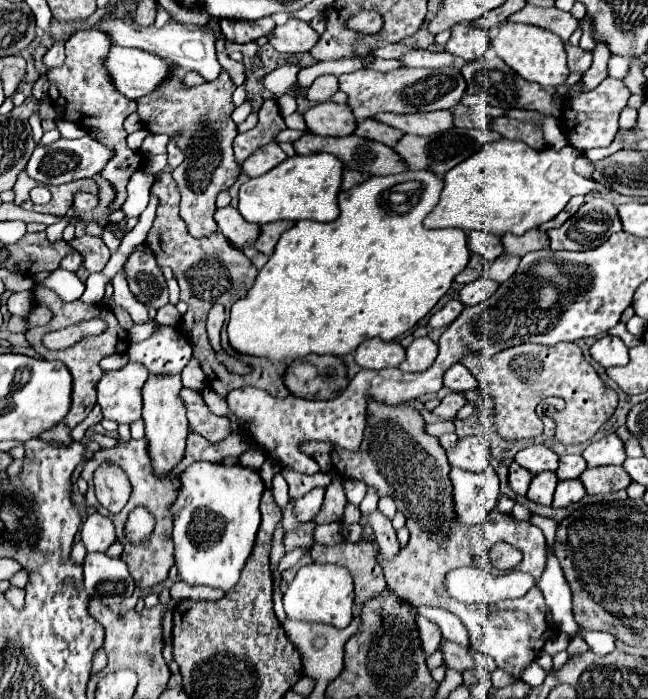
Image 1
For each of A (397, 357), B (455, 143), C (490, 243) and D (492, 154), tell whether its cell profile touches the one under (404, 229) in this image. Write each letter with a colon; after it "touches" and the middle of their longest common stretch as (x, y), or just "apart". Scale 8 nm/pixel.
A: touches (375, 337)
B: touches (427, 170)
C: touches (468, 245)
D: touches (432, 210)

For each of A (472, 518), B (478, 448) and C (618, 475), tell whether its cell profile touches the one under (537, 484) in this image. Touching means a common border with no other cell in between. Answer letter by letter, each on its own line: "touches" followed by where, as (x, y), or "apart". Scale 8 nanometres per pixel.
A: apart
B: apart
C: apart

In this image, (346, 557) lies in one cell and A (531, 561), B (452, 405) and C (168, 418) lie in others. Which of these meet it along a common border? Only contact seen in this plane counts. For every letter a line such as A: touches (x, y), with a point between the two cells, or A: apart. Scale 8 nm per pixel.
A: touches (381, 568)
B: apart
C: apart

